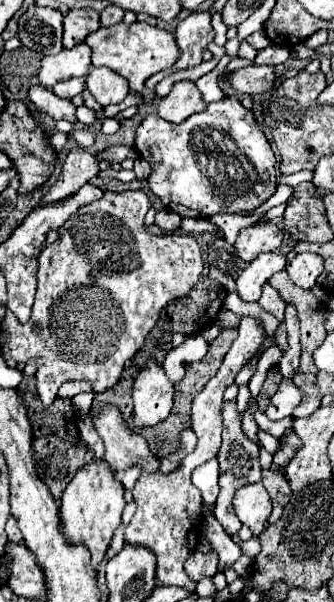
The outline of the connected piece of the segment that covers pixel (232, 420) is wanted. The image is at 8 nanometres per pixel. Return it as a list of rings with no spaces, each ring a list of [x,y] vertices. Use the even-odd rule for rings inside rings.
[[[223,402],[221,408],[223,414],[223,444],[219,448],[217,460],[219,460],[219,486],[221,492],[217,496],[215,502],[215,518],[221,522],[223,530],[227,536],[235,536],[241,530],[241,522],[233,512],[233,494],[237,488],[245,486],[245,484],[253,484],[253,482],[261,482],[261,466],[259,466],[259,446],[243,432],[243,424],[239,418],[239,410],[237,410],[237,402]]]

